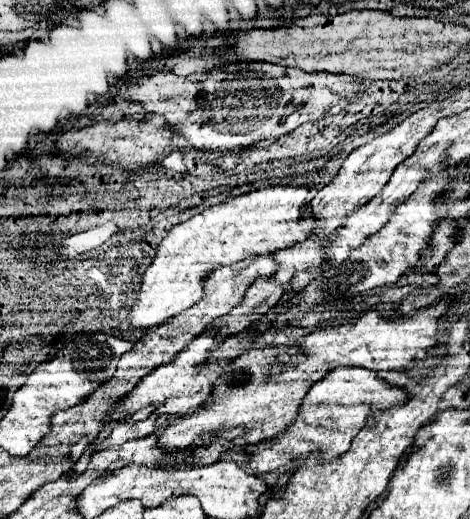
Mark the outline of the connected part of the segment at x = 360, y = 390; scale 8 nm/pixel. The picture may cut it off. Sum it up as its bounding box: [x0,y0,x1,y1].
[249,368,409,472]

